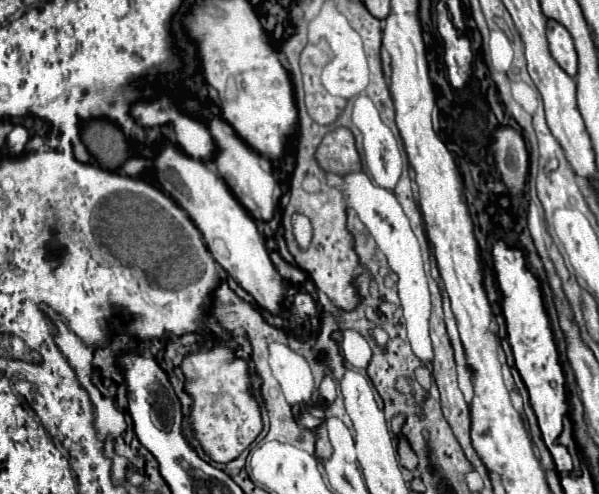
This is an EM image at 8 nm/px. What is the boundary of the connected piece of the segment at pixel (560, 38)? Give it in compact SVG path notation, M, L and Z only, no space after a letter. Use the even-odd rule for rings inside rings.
M548 20L546 36L548 36L548 44L550 44L550 54L554 56L554 60L562 66L562 70L566 70L566 74L576 76L578 58L576 58L576 50L574 50L570 32L556 20Z

